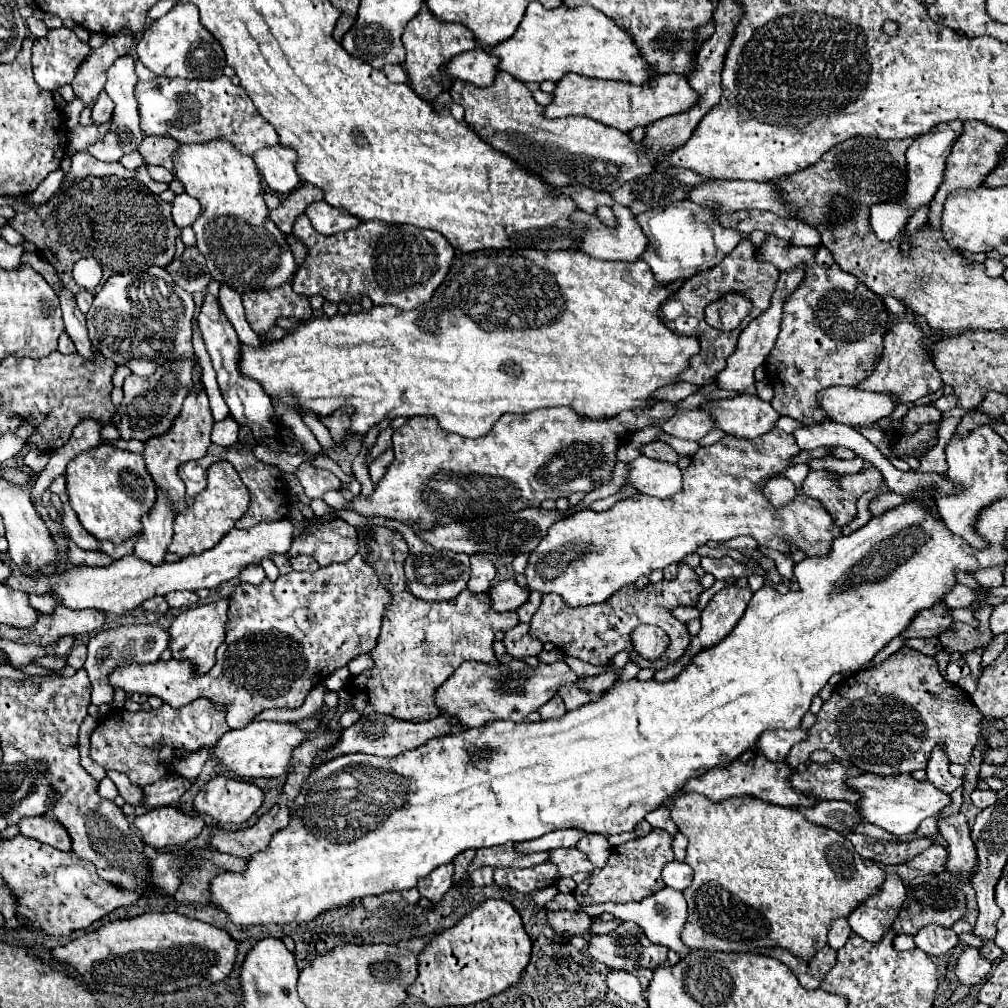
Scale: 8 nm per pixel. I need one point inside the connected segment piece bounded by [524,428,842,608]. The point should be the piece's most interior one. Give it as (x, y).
(585, 558)

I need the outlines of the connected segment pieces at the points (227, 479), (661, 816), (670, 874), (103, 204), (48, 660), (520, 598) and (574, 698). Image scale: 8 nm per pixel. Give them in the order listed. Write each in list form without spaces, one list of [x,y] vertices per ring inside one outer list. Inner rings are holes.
[[[220,460],[208,468],[208,486],[204,492],[200,492],[194,498],[194,504],[188,506],[182,514],[174,520],[174,538],[168,546],[170,552],[176,552],[178,556],[188,554],[202,554],[204,550],[214,548],[230,528],[234,528],[234,522],[246,514],[250,506],[250,494],[244,482],[240,480],[234,466],[226,460]]]
[[[660,806],[658,810],[650,812],[650,814],[646,816],[646,820],[650,822],[652,828],[662,828],[662,830],[666,830],[666,832],[672,834],[672,836],[676,836],[676,832],[678,832],[676,824],[674,824],[672,818],[670,818],[670,810],[668,810],[666,806]]]
[[[672,860],[664,866],[662,870],[662,880],[666,886],[674,888],[674,890],[684,890],[690,886],[692,882],[692,874],[694,870],[690,870],[690,866],[686,862],[678,862],[678,860]]]
[[[88,176],[72,184],[66,192],[54,194],[42,206],[16,202],[14,208],[16,216],[10,220],[10,226],[28,242],[36,244],[40,256],[56,268],[64,286],[74,294],[78,290],[72,278],[72,266],[80,258],[96,258],[102,266],[104,280],[120,272],[144,272],[154,264],[166,268],[174,258],[174,244],[180,236],[180,230],[172,220],[172,204],[164,202],[148,188],[138,186],[136,190],[130,190],[128,180],[116,176]],[[92,180],[102,180],[102,190],[108,190],[108,194],[92,188]]]
[[[44,656],[44,658],[36,660],[36,664],[42,666],[42,668],[48,668],[52,672],[60,672],[66,666],[66,660],[64,658],[58,658],[58,656]]]
[[[504,580],[488,588],[486,592],[490,596],[490,604],[494,610],[516,610],[528,600],[528,590],[520,588],[516,580]]]
[[[564,686],[558,694],[562,696],[566,710],[574,710],[574,708],[580,708],[580,706],[592,702],[592,696],[588,692],[578,690],[576,686]]]

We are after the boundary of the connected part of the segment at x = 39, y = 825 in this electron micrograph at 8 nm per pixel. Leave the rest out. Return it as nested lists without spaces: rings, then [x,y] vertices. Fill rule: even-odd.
[[[32,816],[32,818],[22,818],[22,822],[18,822],[20,834],[28,836],[28,838],[36,838],[44,844],[50,844],[62,852],[72,852],[72,838],[68,834],[68,830],[50,816]]]

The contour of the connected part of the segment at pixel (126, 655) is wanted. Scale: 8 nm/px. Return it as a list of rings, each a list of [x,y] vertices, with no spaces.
[[[120,626],[114,630],[98,632],[88,642],[88,658],[84,662],[84,670],[88,672],[88,678],[92,682],[92,704],[112,704],[110,686],[106,686],[106,674],[114,670],[114,666],[126,666],[130,662],[134,664],[150,664],[160,658],[160,654],[168,646],[168,632],[164,632],[160,626]]]

